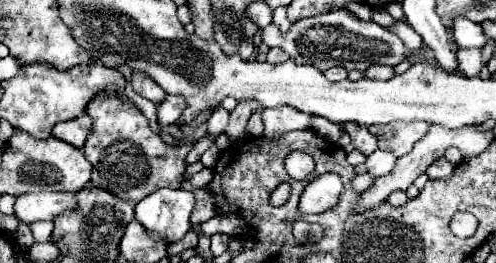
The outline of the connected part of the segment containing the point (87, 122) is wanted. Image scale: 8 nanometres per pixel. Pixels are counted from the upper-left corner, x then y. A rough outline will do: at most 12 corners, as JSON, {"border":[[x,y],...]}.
{"border":[[81,114],[75,120],[57,122],[53,136],[83,148],[91,118]]}

